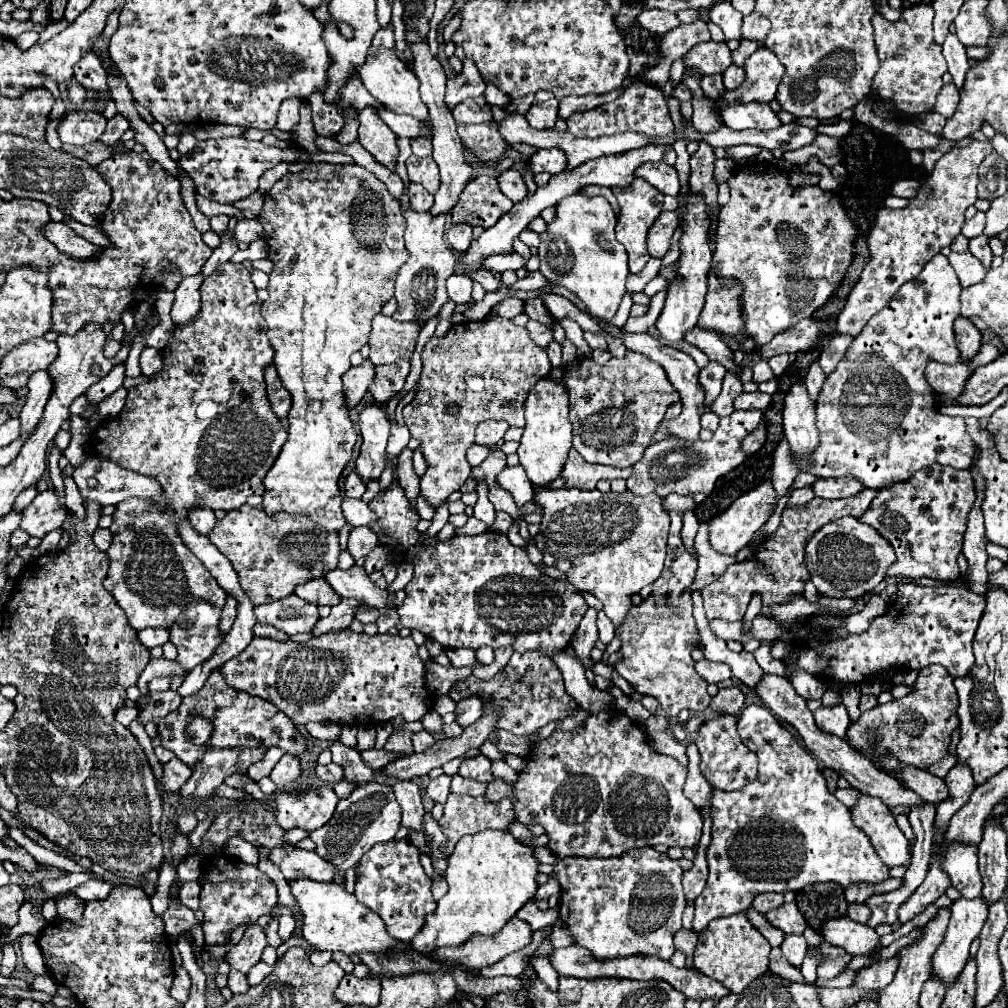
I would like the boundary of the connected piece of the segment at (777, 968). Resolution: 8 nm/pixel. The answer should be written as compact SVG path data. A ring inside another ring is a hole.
M780 947L771 949L769 955L769 970L774 974L798 983L805 983L799 968L793 967L783 956Z

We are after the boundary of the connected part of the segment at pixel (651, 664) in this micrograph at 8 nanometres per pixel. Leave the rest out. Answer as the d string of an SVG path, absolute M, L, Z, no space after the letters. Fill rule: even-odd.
M670 494L666 496L664 500L664 508L668 510L670 514L670 520L672 520L672 526L670 526L670 540L668 540L668 556L666 556L666 566L664 566L664 572L662 576L654 582L654 592L652 596L648 596L640 606L632 606L632 610L628 612L624 624L618 628L616 636L622 640L622 662L616 664L616 672L626 680L630 682L630 686L644 694L644 696L654 696L660 706L666 710L668 716L678 716L680 710L694 710L694 712L702 712L708 708L710 704L710 696L706 692L706 686L708 682L702 680L696 670L694 670L694 660L692 660L692 650L698 648L700 644L700 634L696 630L696 622L694 622L694 616L692 616L692 598L690 598L690 584L694 580L694 574L696 574L696 558L690 556L682 544L682 538L680 538L680 528L682 528L682 516L686 510L692 510L694 508L694 500L692 496L678 496L678 494Z

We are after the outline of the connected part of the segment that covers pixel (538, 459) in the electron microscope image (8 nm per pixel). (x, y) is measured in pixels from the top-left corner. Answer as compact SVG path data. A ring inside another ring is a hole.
M554 368L548 378L538 380L538 384L532 388L524 404L526 426L520 440L518 456L534 488L548 488L562 474L564 462L572 448L572 424L568 420L568 392L564 390L560 376L562 368Z

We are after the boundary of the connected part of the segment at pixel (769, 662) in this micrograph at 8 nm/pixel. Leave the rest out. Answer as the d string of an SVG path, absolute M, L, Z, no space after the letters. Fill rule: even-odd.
M777 639L762 640L760 646L758 646L758 650L754 652L754 658L756 658L758 666L760 666L766 674L776 674L776 676L784 676L784 678L788 678L788 676L786 676L786 664L784 664L782 660L772 658L772 654L770 654L770 648L772 648L772 644L776 641Z

